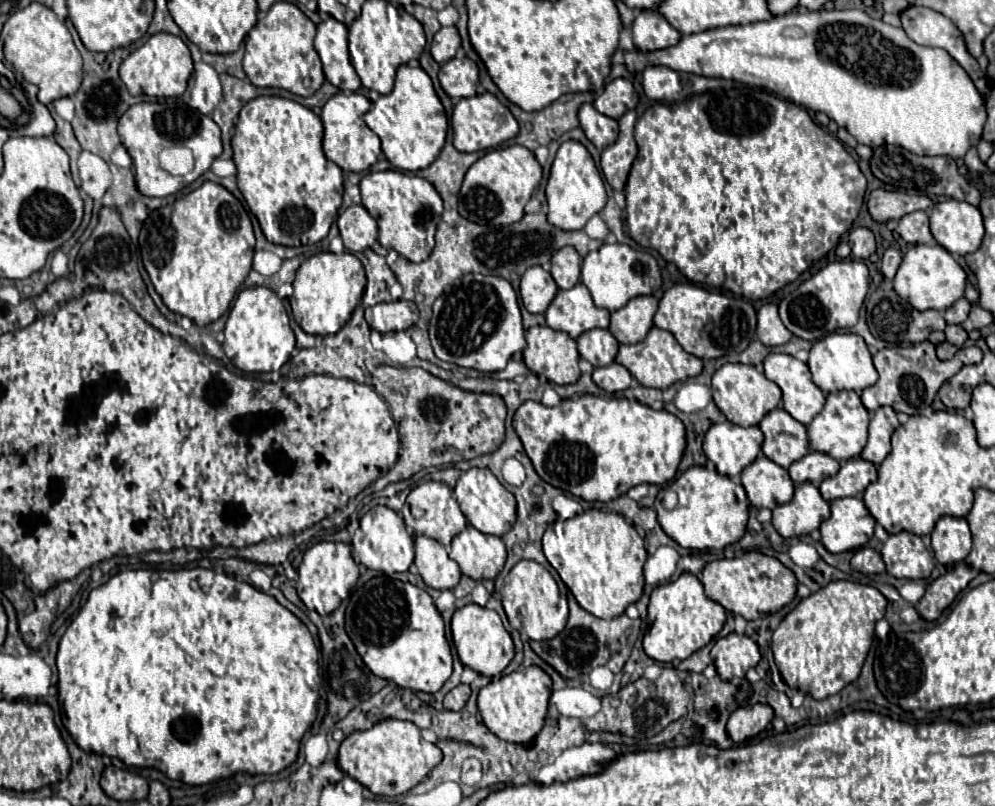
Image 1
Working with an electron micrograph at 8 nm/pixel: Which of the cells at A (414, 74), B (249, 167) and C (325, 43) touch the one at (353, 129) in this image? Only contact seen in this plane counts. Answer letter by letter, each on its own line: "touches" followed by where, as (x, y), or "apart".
A: touches (372, 130)
B: touches (322, 146)
C: touches (347, 90)

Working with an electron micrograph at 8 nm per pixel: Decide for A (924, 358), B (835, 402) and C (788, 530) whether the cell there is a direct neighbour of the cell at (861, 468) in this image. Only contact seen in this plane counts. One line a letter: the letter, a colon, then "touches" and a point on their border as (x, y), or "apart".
A: apart
B: touches (850, 458)
C: touches (822, 495)

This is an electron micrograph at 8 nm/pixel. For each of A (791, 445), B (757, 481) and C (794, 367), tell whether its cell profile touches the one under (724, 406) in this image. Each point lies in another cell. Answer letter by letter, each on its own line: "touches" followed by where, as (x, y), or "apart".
A: touches (768, 412)
B: apart
C: touches (776, 384)

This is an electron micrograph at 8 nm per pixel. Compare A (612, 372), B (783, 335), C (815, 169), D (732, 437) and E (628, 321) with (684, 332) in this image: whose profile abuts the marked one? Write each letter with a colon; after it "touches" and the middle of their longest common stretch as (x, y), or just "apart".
A: apart
B: touches (757, 324)
C: touches (717, 290)
D: apart
E: touches (655, 312)

